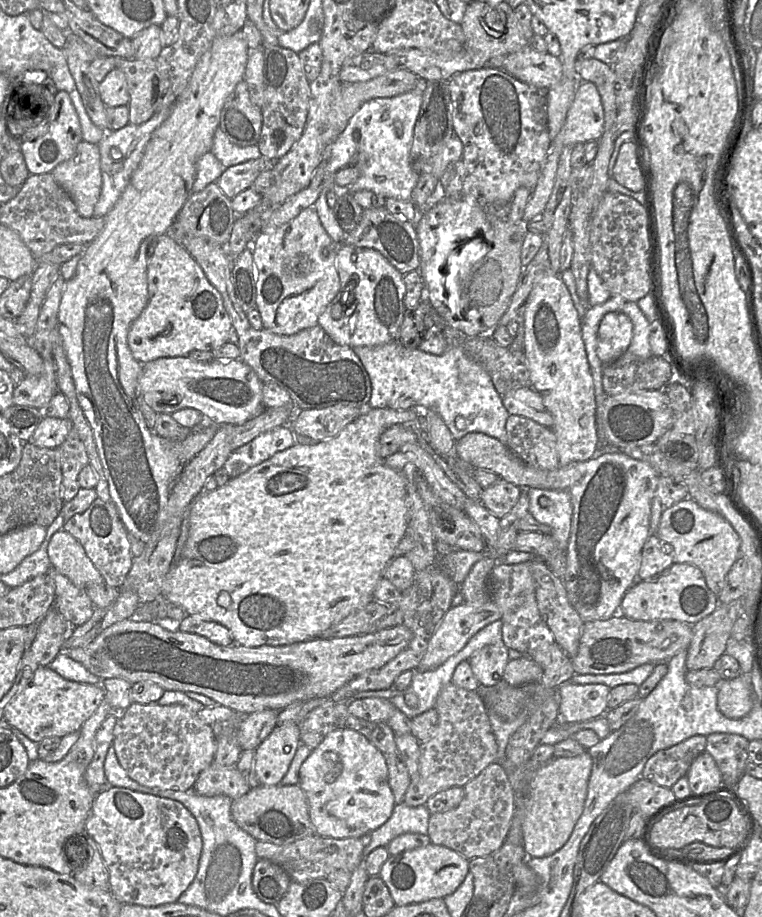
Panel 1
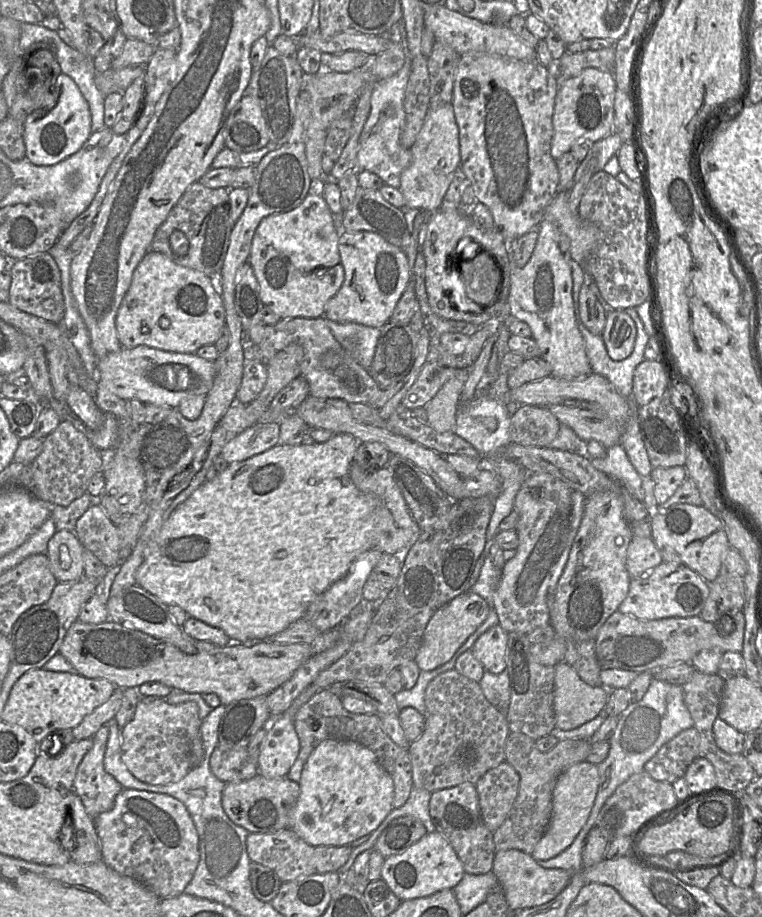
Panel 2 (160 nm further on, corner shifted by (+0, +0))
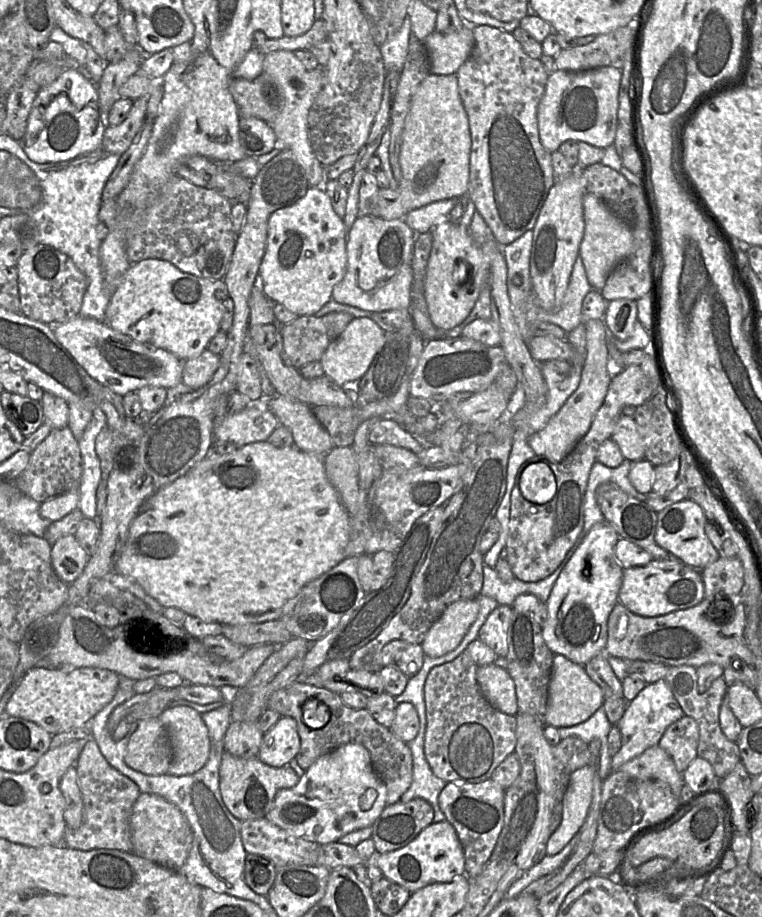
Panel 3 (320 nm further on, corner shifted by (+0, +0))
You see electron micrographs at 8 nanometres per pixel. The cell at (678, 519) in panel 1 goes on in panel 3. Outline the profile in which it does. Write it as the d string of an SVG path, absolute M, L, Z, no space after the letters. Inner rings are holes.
M685 499L673 503L657 513L655 541L685 565L701 572L705 567L720 558L719 552L705 533L707 521L708 519L703 509L696 502Z

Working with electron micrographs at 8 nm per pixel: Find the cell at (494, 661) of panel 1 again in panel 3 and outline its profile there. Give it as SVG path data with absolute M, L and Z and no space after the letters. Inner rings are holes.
M499 604L481 626L478 638L499 657L506 657L509 647L509 627L512 617L510 605Z

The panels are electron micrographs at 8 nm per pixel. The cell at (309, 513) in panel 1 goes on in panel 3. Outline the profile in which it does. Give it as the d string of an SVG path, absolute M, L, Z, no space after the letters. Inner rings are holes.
M267 441L237 447L234 452L225 455L217 454L211 446L203 460L171 484L159 489L142 504L130 525L128 539L116 562L115 570L127 578L133 578L165 608L176 607L205 622L233 625L263 623L279 620L285 604L305 585L341 563L345 559L349 538L350 517L326 476L324 455L310 454L294 446L277 448Z

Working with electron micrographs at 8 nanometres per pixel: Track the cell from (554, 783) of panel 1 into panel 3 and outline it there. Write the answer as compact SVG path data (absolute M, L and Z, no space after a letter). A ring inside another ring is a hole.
M590 765L571 774L563 797L562 819L547 842L546 855L558 854L580 831L592 801L595 774Z

